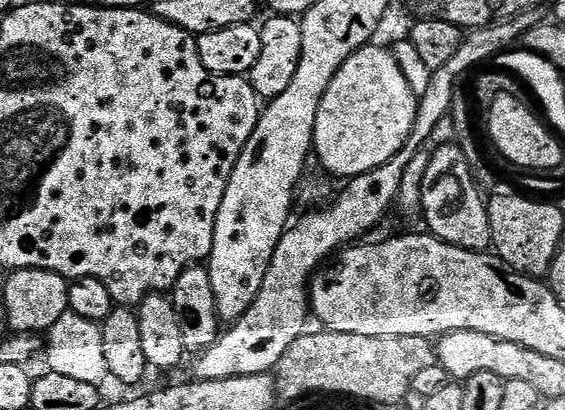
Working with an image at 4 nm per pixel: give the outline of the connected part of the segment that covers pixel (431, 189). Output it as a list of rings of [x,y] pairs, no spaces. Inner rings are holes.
[[[456,144],[437,147],[428,160],[422,184],[421,217],[426,218],[425,229],[453,246],[481,247],[481,242],[490,242],[490,221],[486,208],[484,194],[472,182],[468,161],[460,147]]]

